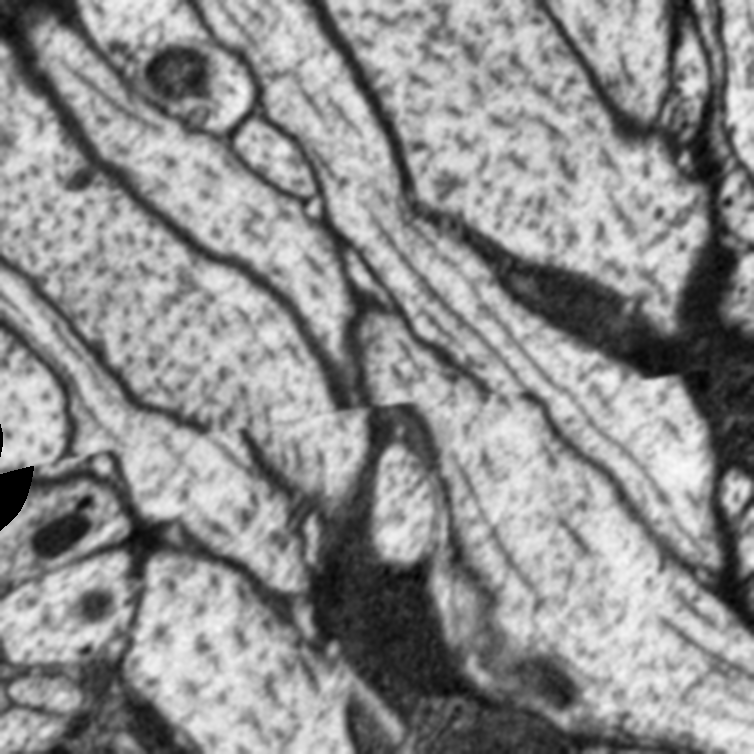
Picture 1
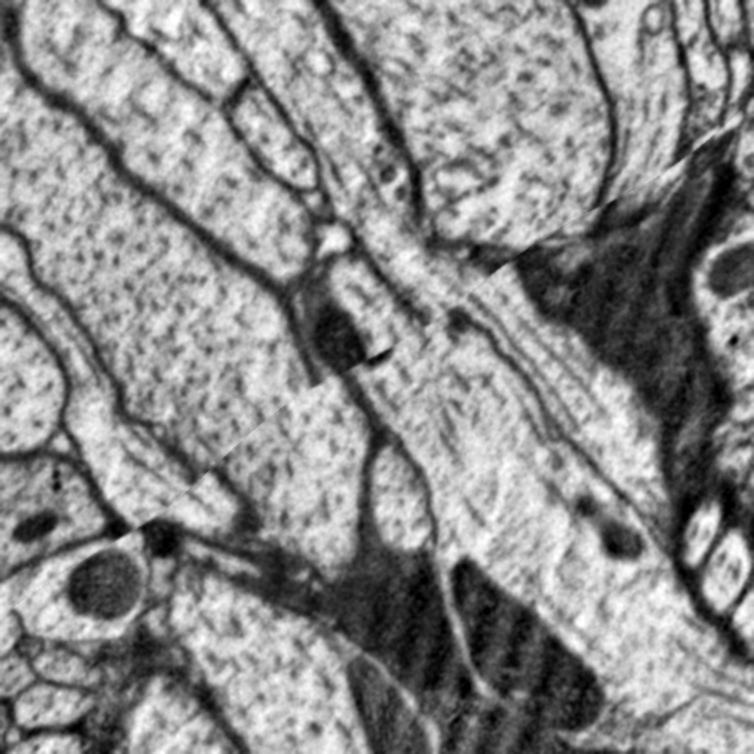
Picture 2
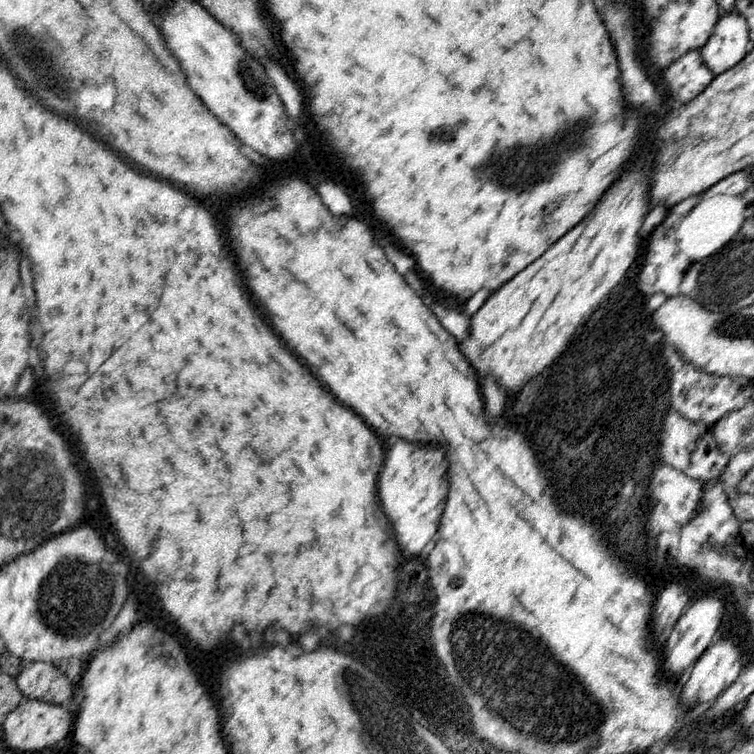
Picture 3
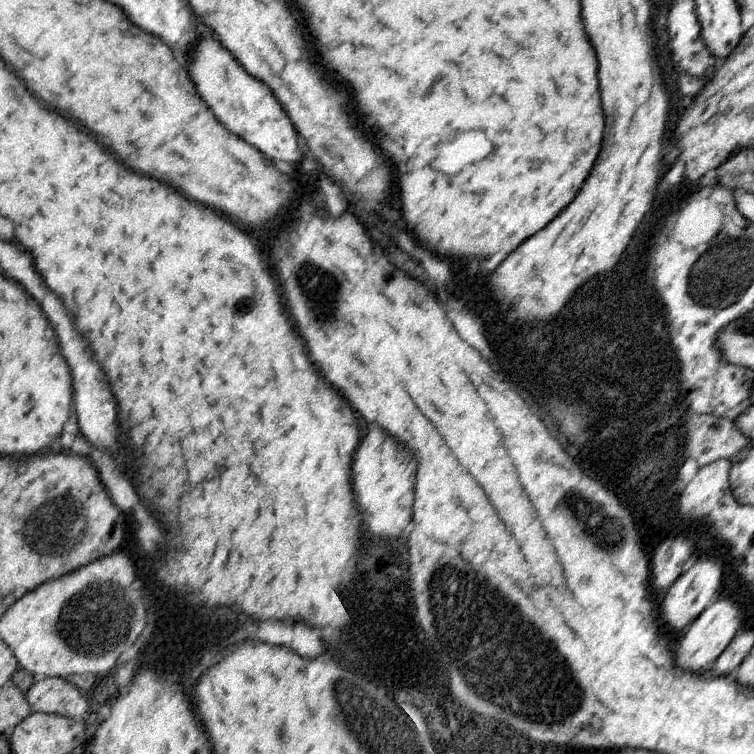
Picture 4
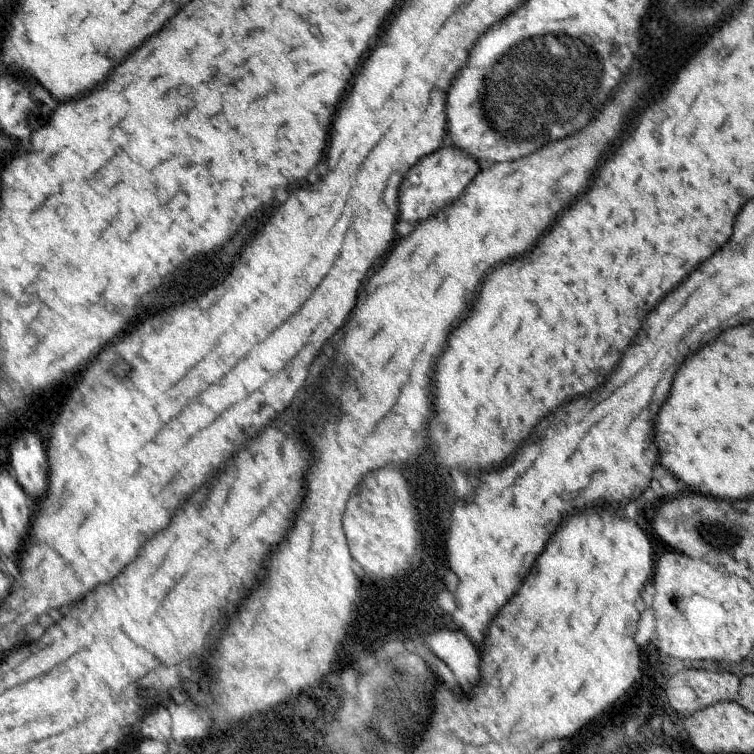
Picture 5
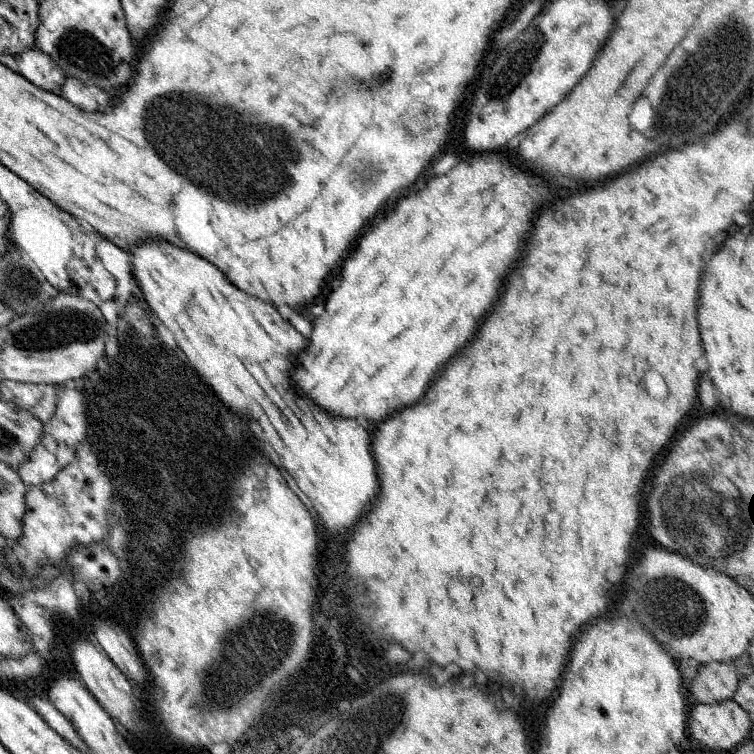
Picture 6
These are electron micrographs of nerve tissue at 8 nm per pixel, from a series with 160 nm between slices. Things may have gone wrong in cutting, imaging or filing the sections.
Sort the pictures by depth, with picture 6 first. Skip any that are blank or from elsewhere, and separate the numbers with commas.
6, 3, 4, 2, 1, 5

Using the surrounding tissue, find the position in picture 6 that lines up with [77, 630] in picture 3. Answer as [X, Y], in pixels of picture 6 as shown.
[672, 634]

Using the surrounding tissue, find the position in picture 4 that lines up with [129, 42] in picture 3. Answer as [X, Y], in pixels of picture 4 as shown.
[124, 50]

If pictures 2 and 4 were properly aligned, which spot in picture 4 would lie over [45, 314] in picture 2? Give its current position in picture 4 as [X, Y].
[59, 315]

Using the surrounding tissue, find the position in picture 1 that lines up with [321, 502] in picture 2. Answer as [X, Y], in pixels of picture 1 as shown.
[337, 492]

